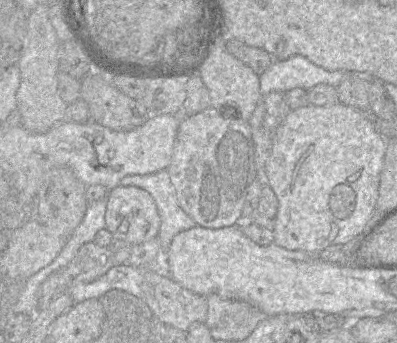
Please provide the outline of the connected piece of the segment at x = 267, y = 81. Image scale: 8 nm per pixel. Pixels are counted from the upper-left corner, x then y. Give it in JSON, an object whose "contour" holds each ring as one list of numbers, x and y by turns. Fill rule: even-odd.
{"contour":[[294,55,286,60,274,60,272,65,259,76,262,96,270,92,285,93,294,88,306,91,318,84,337,87,351,73,328,71,317,66,301,55]]}

